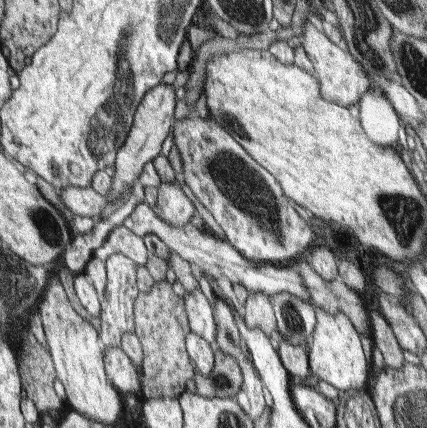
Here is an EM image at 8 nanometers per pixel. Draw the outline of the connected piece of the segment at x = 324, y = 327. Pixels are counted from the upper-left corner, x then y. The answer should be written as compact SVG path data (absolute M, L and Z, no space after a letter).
M320 306L314 307L316 325L312 334L312 343L309 346L310 351L307 352L310 371L339 392L367 390L368 360L362 349L360 333L355 330L346 314L342 312L329 314Z

